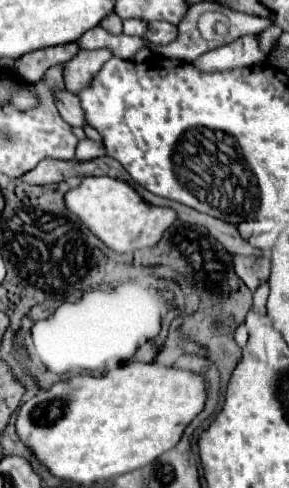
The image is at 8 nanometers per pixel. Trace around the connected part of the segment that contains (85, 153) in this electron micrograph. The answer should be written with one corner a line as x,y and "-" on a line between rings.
85,138
85,140
81,140
81,142
77,144
77,154
75,154
75,158
77,158
77,160
93,160
93,158
99,158
99,156
103,156
103,154
105,154
105,148
103,148
101,142
95,142
95,140

